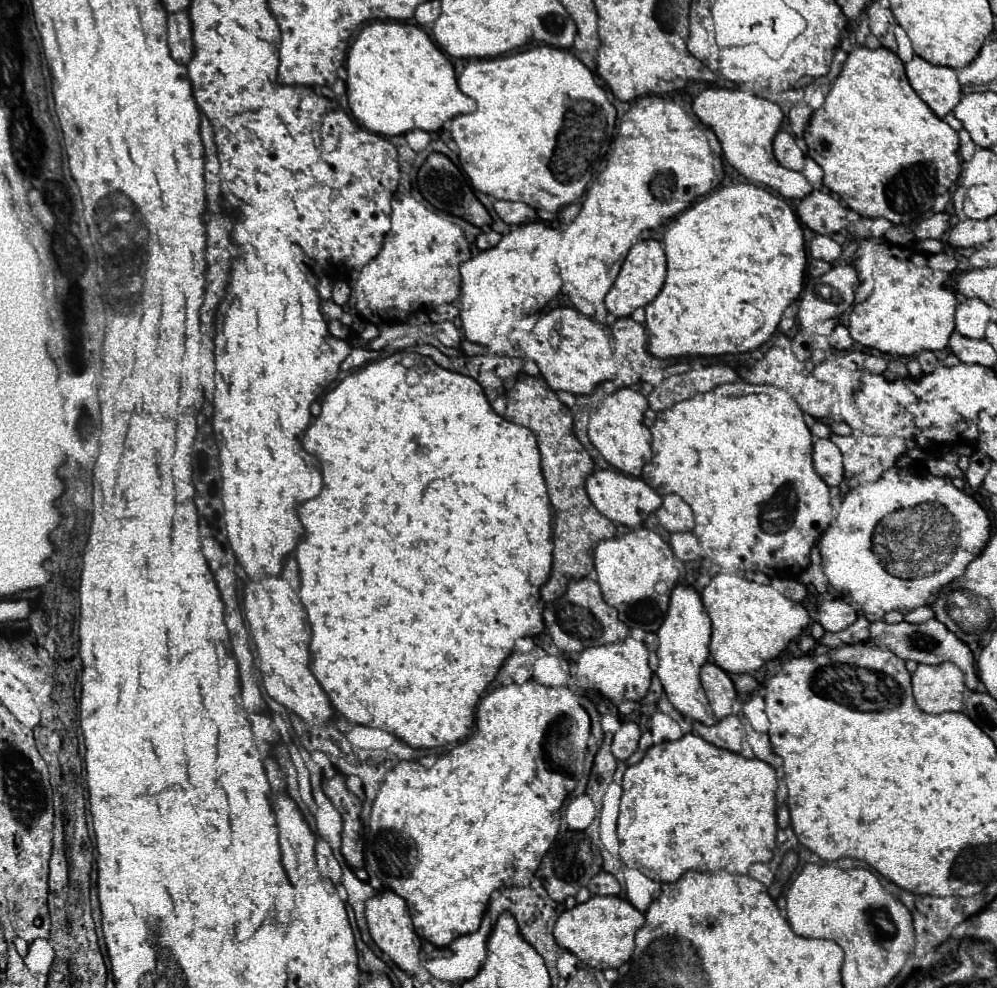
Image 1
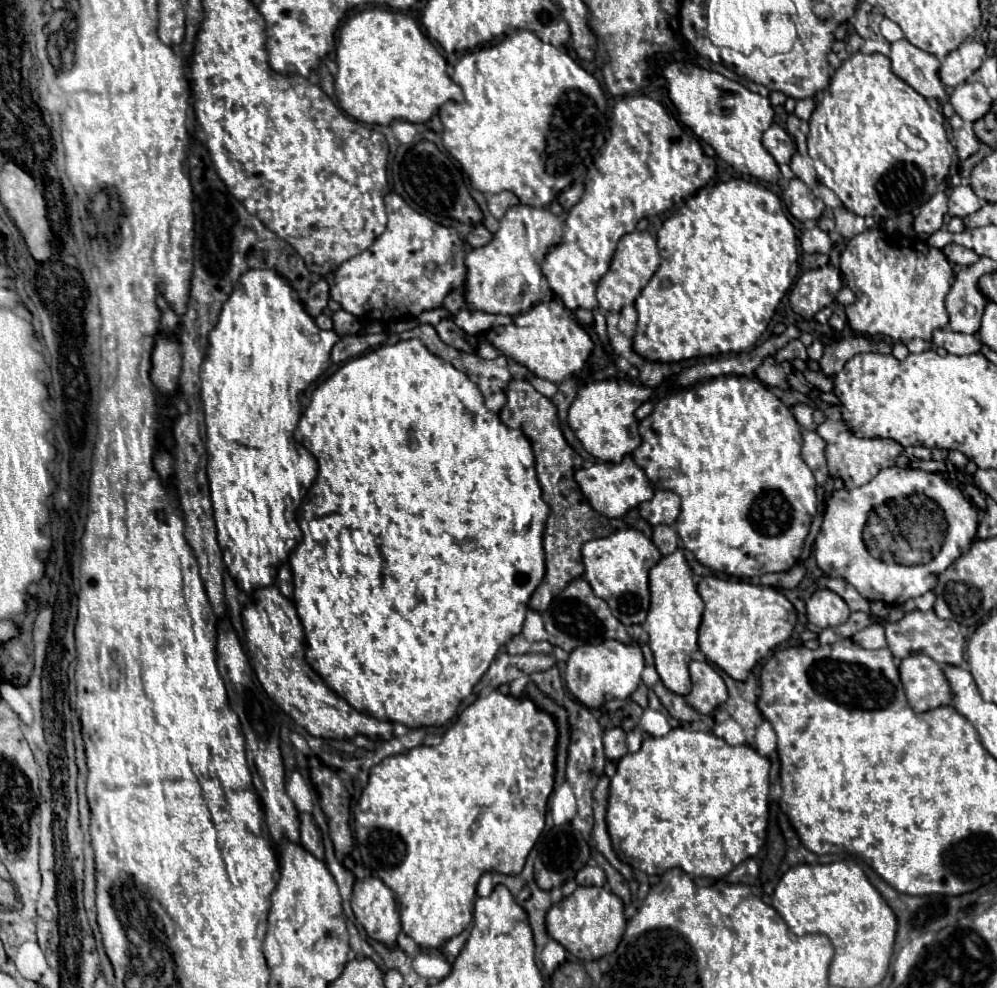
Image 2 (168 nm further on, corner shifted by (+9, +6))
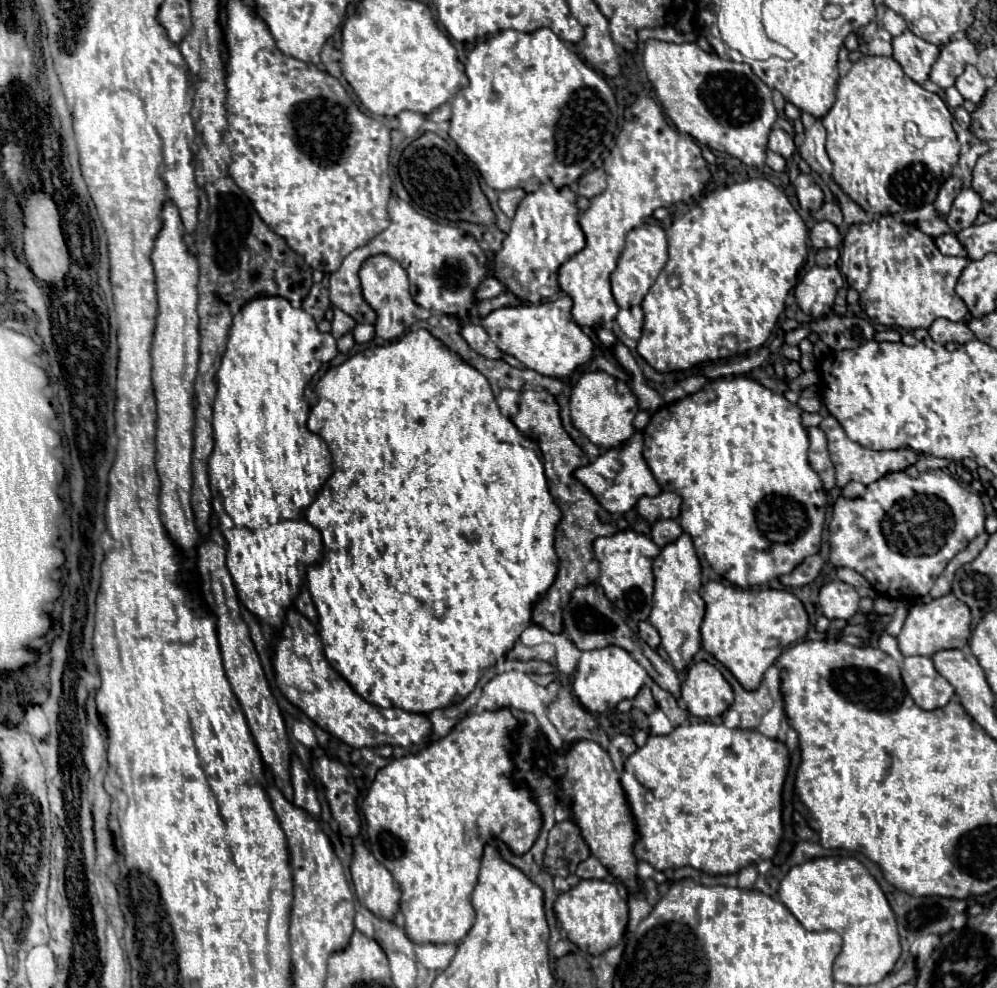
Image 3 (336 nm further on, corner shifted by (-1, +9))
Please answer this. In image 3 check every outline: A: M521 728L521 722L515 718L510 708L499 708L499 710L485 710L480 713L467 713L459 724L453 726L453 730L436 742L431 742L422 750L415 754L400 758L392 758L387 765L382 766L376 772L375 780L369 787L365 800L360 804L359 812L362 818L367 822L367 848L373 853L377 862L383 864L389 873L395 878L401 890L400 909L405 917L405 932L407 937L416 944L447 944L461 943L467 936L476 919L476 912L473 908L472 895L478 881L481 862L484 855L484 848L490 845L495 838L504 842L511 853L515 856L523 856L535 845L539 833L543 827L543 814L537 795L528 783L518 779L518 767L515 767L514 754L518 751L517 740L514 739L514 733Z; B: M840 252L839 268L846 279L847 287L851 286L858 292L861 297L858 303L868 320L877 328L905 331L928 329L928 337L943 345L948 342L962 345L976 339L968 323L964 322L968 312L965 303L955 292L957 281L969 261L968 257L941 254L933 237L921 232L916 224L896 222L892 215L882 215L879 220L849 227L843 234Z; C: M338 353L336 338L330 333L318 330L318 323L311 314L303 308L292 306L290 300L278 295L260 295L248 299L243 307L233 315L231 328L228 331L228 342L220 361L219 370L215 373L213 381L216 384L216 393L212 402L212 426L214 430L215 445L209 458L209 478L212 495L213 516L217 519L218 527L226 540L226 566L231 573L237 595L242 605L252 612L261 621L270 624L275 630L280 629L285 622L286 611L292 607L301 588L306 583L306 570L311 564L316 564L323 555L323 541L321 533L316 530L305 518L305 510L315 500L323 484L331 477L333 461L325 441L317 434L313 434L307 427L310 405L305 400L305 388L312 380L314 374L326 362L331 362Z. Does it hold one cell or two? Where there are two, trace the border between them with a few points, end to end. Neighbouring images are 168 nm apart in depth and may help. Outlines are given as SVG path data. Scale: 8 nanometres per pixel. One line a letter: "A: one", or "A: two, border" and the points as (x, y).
A: one
B: two, border (963, 321), (952, 321), (945, 317), (939, 317), (928, 329)
C: one

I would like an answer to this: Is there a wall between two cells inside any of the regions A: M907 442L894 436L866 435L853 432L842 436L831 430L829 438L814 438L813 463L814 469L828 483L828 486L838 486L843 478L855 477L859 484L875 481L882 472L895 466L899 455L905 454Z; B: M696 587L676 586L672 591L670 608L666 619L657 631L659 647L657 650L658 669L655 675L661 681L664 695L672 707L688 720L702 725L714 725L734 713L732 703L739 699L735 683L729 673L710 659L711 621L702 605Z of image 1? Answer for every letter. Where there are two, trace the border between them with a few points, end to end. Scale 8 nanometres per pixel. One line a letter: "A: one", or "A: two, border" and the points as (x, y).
A: two, border (829, 437), (841, 452), (845, 475)
B: two, border (708, 659), (701, 667), (699, 676), (702, 688), (717, 719)

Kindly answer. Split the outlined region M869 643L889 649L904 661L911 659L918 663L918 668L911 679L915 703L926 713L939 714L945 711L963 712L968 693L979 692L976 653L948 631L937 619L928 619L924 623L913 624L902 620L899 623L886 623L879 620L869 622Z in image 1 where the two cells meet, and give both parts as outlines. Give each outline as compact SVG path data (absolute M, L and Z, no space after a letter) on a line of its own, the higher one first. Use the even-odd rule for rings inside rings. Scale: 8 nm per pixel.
M928 619L924 623L913 624L902 620L899 623L886 623L879 620L869 622L869 643L878 647L889 649L904 661L911 659L921 665L940 665L944 662L955 663L959 670L963 671L966 679L968 693L979 692L981 681L979 681L978 669L976 667L976 653L973 656L972 647L966 646L962 640L957 639L953 632L948 631L937 619Z
M955 663L917 666L911 682L918 707L932 714L965 711L968 696L965 674Z

